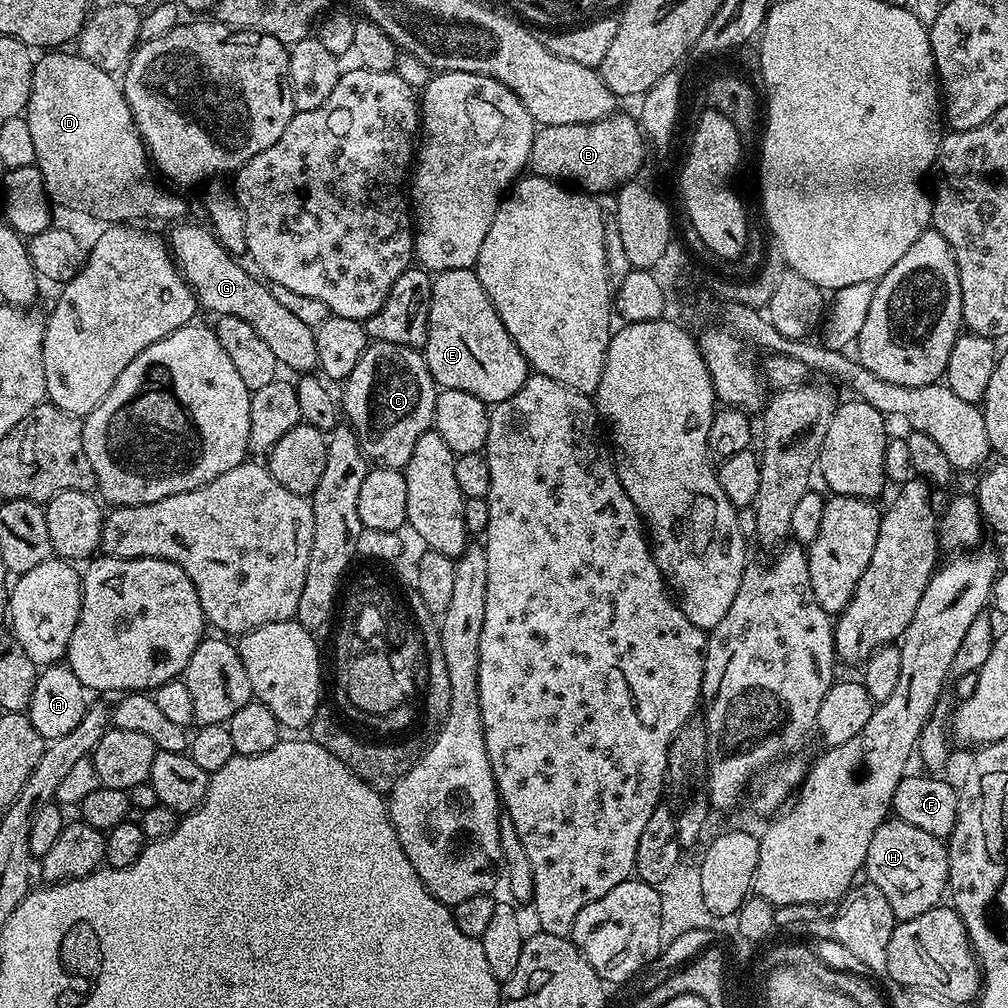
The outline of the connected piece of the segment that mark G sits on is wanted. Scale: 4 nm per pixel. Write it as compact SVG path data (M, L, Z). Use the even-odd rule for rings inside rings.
M178 224L173 227L175 229L171 232L170 238L168 237L168 245L178 269L196 293L197 301L201 304L201 307L203 309L204 307L208 308L216 316L234 316L250 323L250 326L257 330L258 336L262 338L266 346L273 351L276 361L281 367L286 366L296 371L296 374L308 374L315 371L318 366L315 329L304 325L303 321L299 321L293 313L284 309L283 305L279 304L275 297L272 297L267 285L255 275L250 276L239 265L240 262L216 241L211 231L208 231L205 227L202 229L188 224L182 225Z

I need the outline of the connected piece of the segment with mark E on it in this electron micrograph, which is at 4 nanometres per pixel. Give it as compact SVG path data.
M472 268L450 269L432 276L428 337L422 355L440 388L466 390L489 406L518 394L530 375L528 360L518 350L518 342L510 338Z

